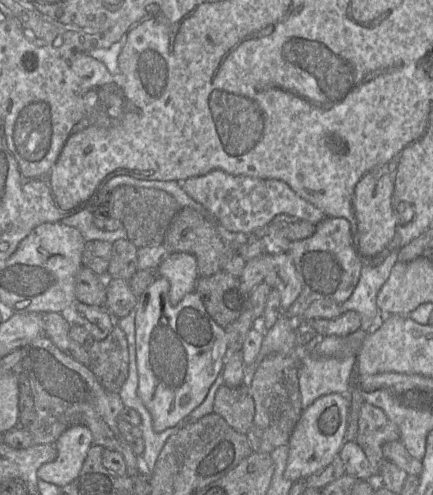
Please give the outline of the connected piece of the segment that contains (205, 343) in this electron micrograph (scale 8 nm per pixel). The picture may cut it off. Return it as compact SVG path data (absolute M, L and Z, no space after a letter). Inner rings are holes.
M158 277L143 293L140 297L138 297L137 299L137 303L135 306L135 311L136 311L136 316L135 316L135 348L136 348L136 362L137 362L137 371L138 371L138 388L137 388L137 393L139 398L141 399L141 401L143 402L144 406L147 408L147 410L149 411L151 417L152 417L152 424L153 424L153 429L155 432L162 432L164 430L166 430L167 428L171 428L174 427L178 424L183 424L185 422L194 422L194 421L187 421L187 416L195 409L197 408L206 398L207 393L211 387L211 385L214 383L214 381L216 380L219 372L222 372L223 370L223 366L224 363L226 361L226 359L229 356L229 349L228 349L228 345L227 345L227 335L226 335L226 331L225 328L222 328L221 326L219 326L211 317L210 315L207 313L204 304L199 296L199 294L196 291L193 291L191 293L188 293L187 295L184 296L184 298L177 304L177 305L172 305L170 303L169 300L169 289L170 289L170 284L169 281L164 278L164 277ZM184 397L188 397L188 403L183 404L182 403L182 399Z

